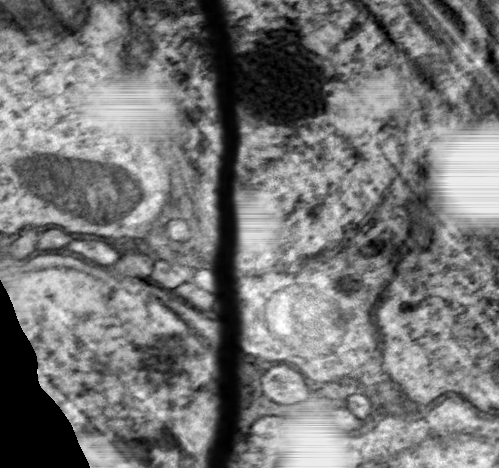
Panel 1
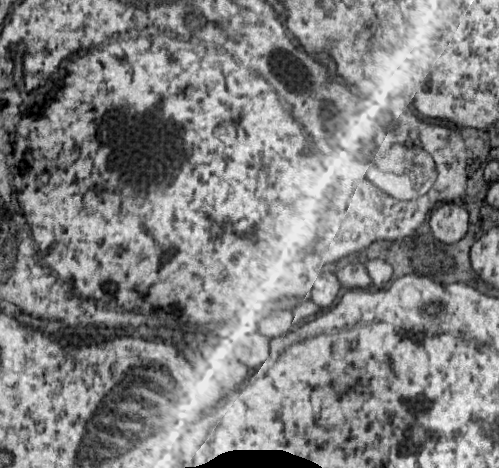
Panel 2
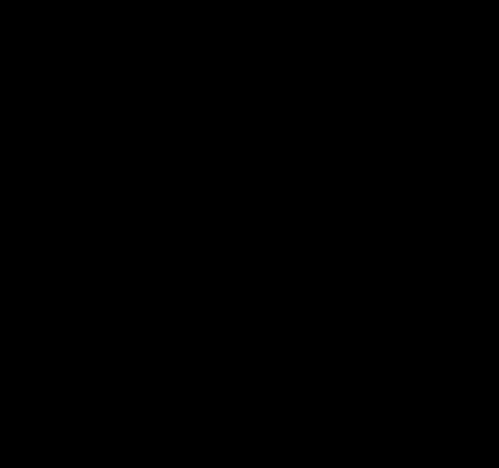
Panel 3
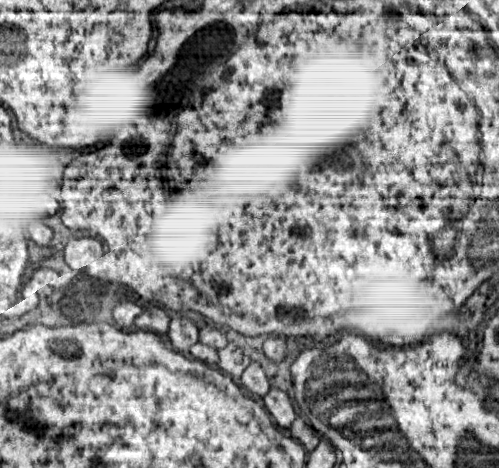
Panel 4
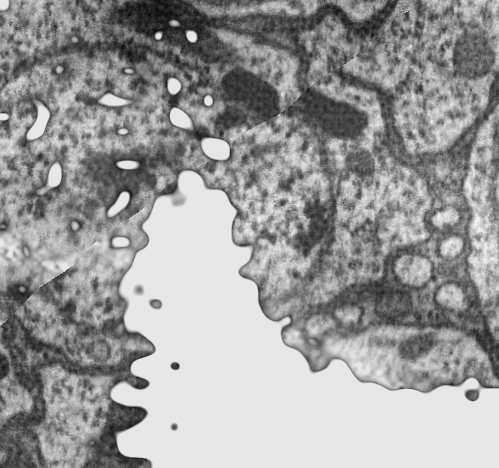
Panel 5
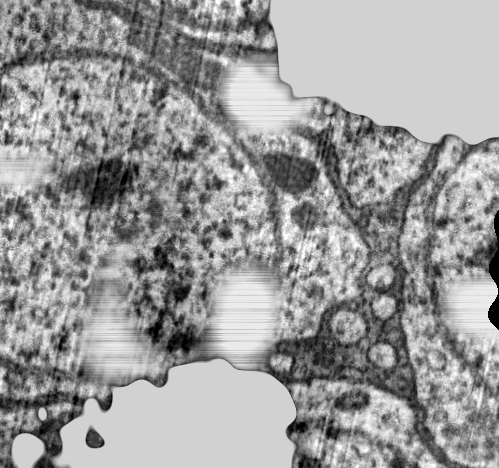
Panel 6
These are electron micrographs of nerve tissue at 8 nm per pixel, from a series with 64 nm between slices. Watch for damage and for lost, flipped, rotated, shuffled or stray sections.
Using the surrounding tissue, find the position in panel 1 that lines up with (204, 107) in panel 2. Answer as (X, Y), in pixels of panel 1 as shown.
(353, 119)

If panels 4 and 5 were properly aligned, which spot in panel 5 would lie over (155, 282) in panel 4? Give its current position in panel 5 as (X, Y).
(317, 286)

